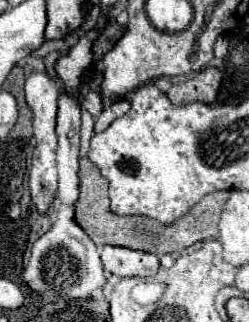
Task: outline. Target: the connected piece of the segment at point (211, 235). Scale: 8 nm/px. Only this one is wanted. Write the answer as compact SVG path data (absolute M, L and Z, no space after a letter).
M88 157L80 159L80 195L74 205L74 221L84 229L84 233L96 243L96 245L114 245L114 247L126 247L126 249L136 249L144 253L154 253L154 255L166 255L174 251L182 251L196 241L218 241L220 243L220 231L218 233L218 219L220 211L229 198L230 191L220 190L202 197L186 215L174 221L174 225L164 225L152 217L144 215L134 215L134 217L120 217L114 215L108 209L108 179L90 163Z

